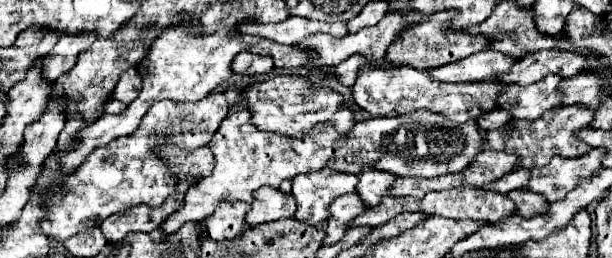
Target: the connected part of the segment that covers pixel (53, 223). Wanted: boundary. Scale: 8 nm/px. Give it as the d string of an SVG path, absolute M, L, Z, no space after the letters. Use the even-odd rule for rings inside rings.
M222 94L206 96L200 102L172 102L160 100L150 112L142 118L142 124L130 136L112 140L108 146L96 148L74 172L64 174L60 160L54 152L42 162L36 184L30 188L30 194L38 194L44 210L44 220L40 220L42 232L58 242L86 232L92 226L100 226L114 212L122 212L134 204L162 206L162 202L176 190L176 176L170 172L172 166L162 158L156 148L176 146L182 150L196 150L202 144L208 144L212 132L220 128L220 122L226 118L230 106ZM58 184L58 192L52 192L52 186Z

